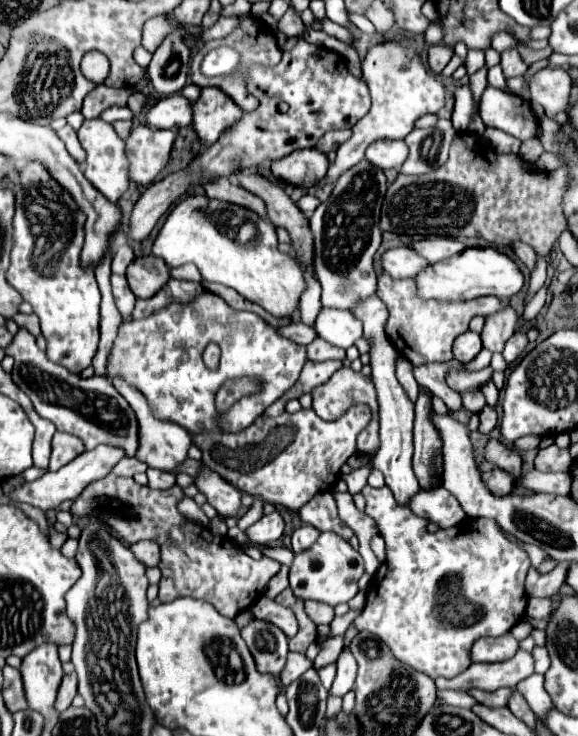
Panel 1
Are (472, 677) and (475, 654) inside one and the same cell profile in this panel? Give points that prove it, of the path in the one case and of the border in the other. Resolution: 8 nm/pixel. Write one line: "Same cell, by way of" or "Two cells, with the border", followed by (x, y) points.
Two cells, with the border (472, 663), (493, 663), (505, 661), (506, 659), (511, 659), (516, 654), (516, 651), (518, 651), (519, 648)

